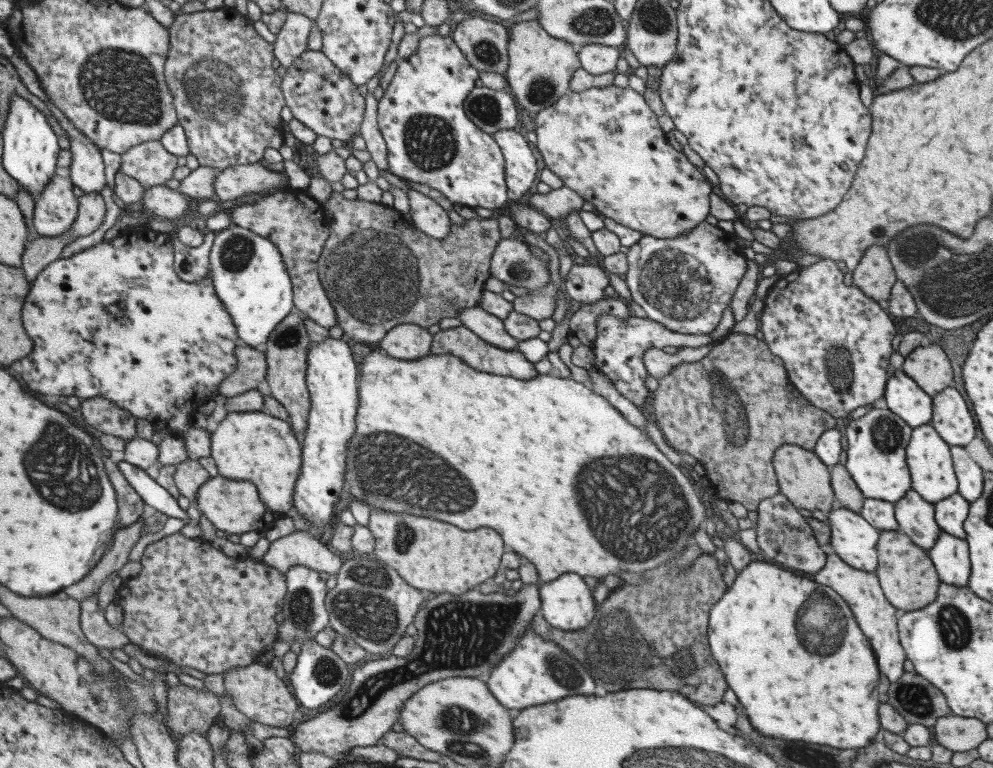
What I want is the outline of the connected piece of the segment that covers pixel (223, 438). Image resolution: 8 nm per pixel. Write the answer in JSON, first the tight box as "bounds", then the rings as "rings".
{"bounds":[209,411,301,515],"rings":[[[261,411],[228,412],[209,437],[210,456],[219,476],[255,484],[261,502],[275,515],[293,512],[292,494],[300,471],[301,449],[288,421]]]}

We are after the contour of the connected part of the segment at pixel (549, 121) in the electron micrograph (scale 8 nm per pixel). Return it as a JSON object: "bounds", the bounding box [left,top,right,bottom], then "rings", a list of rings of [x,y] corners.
{"bounds":[533,86,711,238],"rings":[[[609,86],[604,88],[589,88],[583,92],[569,92],[565,96],[560,96],[551,106],[533,114],[535,122],[536,148],[540,152],[545,167],[549,168],[555,176],[562,182],[562,188],[569,188],[571,192],[575,192],[584,201],[591,202],[595,208],[595,212],[602,218],[607,218],[622,224],[624,227],[631,228],[643,235],[655,238],[673,238],[690,231],[694,226],[703,222],[708,214],[708,196],[711,194],[711,187],[701,169],[689,163],[689,160],[683,155],[682,151],[678,152],[669,146],[665,141],[665,135],[659,129],[657,117],[648,108],[643,95],[639,95],[629,87],[616,88]]]}

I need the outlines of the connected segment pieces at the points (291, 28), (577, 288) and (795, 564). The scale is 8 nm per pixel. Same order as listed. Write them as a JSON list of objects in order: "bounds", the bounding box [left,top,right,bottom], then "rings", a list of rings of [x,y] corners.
[{"bounds":[272,12,313,67],"rings":[[[287,12],[284,23],[275,34],[272,54],[279,66],[289,67],[307,49],[307,39],[313,20],[294,12]]]},{"bounds":[565,265,609,304],"rings":[[[572,265],[565,276],[565,292],[570,300],[583,304],[605,298],[603,288],[609,284],[607,272],[594,265]]]},{"bounds":[754,493,826,573],"rings":[[[777,493],[759,501],[756,513],[754,528],[757,547],[765,558],[775,561],[777,566],[788,570],[796,569],[810,573],[821,570],[826,562],[826,555],[815,541],[811,528],[807,526],[806,518],[797,512],[797,509],[788,502],[783,494]]]}]

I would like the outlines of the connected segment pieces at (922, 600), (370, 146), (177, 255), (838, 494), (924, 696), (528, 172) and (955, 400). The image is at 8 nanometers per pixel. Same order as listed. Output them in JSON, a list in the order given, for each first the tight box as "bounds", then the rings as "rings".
[{"bounds":[873,531,940,613],"rings":[[[881,531],[876,543],[878,565],[873,574],[887,602],[899,613],[923,608],[935,599],[940,580],[926,552],[897,531]]]},{"bounds":[357,72,388,170],"rings":[[[379,72],[375,73],[366,82],[366,92],[364,97],[363,121],[359,125],[357,134],[363,138],[366,151],[370,154],[370,159],[376,164],[378,170],[388,170],[387,147],[377,126],[377,103],[373,97],[373,91],[379,86]]]},{"bounds":[168,230,216,283],"rings":[[[205,230],[203,242],[191,248],[179,242],[176,232],[168,232],[173,247],[172,269],[183,282],[197,283],[208,274],[208,254],[216,233]]]},{"bounds":[829,463,864,514],"rings":[[[839,463],[829,466],[829,469],[835,505],[859,514],[864,496],[856,487],[851,475]]]},{"bounds":[887,672,952,727],"rings":[[[904,672],[889,684],[887,704],[891,704],[908,724],[926,727],[933,726],[939,717],[952,714],[941,692],[915,672]]]},{"bounds":[491,129,537,201],"rings":[[[501,129],[491,134],[504,158],[504,184],[508,199],[516,201],[528,196],[527,191],[537,178],[537,160],[518,129]]]},{"bounds":[931,388,975,446],"rings":[[[944,388],[932,396],[931,426],[949,446],[965,446],[975,436],[975,422],[963,396],[954,388]]]}]

